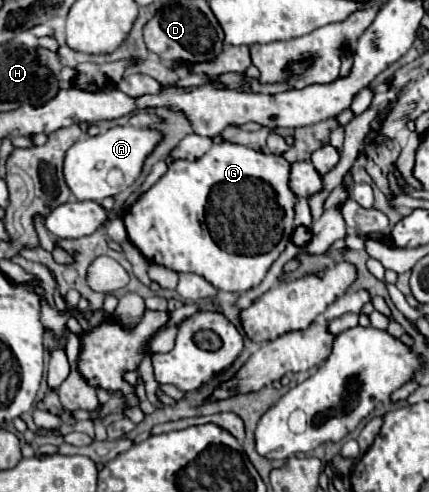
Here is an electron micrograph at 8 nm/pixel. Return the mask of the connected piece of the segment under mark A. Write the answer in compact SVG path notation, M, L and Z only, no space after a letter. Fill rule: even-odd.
M113 126L107 132L101 132L97 136L87 136L85 140L75 142L65 156L63 174L67 180L67 186L75 194L77 200L103 200L107 196L115 196L129 188L141 174L141 168L147 160L147 156L155 150L155 146L163 140L163 134L153 128L135 128L135 126ZM119 170L123 174L123 180L113 184L111 172Z

